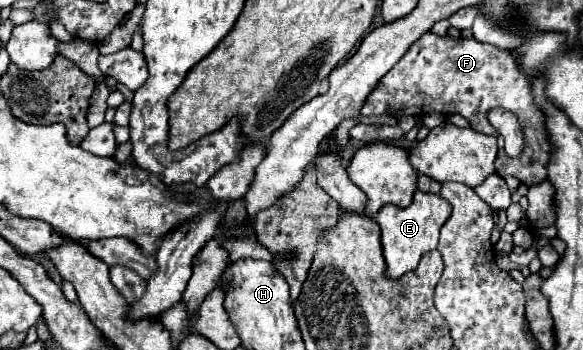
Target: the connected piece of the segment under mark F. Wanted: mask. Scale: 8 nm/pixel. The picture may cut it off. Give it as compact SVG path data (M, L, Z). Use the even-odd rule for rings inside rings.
M425 32L417 42L413 42L411 52L401 58L401 64L395 64L377 88L369 94L361 116L389 114L395 118L401 116L421 116L429 112L439 114L461 114L471 122L471 128L483 134L497 136L497 130L489 124L487 112L491 108L505 108L517 114L525 130L525 150L519 158L509 158L499 144L499 156L495 160L495 170L499 176L517 176L527 186L539 184L547 178L545 164L551 156L551 140L545 128L545 114L533 104L531 84L517 68L513 56L501 48L495 48L475 38L451 38Z

